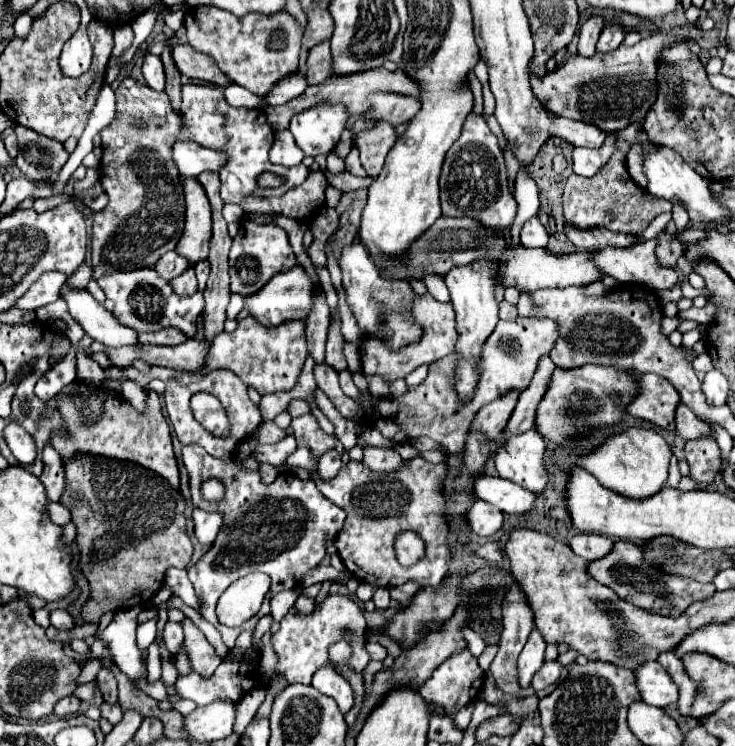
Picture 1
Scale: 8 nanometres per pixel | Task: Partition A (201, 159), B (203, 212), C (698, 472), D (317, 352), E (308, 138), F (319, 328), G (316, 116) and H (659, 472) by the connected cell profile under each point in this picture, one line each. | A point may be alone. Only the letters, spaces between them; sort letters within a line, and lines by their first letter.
A
B
C
D F
E G
H

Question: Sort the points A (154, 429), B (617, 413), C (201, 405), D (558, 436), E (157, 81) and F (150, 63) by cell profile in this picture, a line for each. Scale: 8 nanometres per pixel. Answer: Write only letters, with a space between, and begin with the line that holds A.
A
B D
C
E F

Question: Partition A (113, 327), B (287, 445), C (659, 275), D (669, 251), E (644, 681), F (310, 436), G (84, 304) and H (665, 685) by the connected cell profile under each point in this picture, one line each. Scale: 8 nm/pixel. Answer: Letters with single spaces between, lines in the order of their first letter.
A G
B
C
D
E H
F

